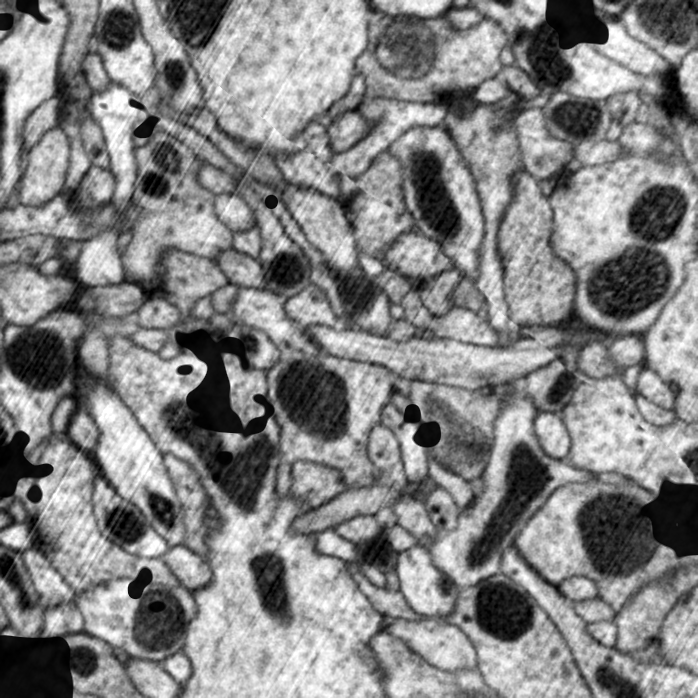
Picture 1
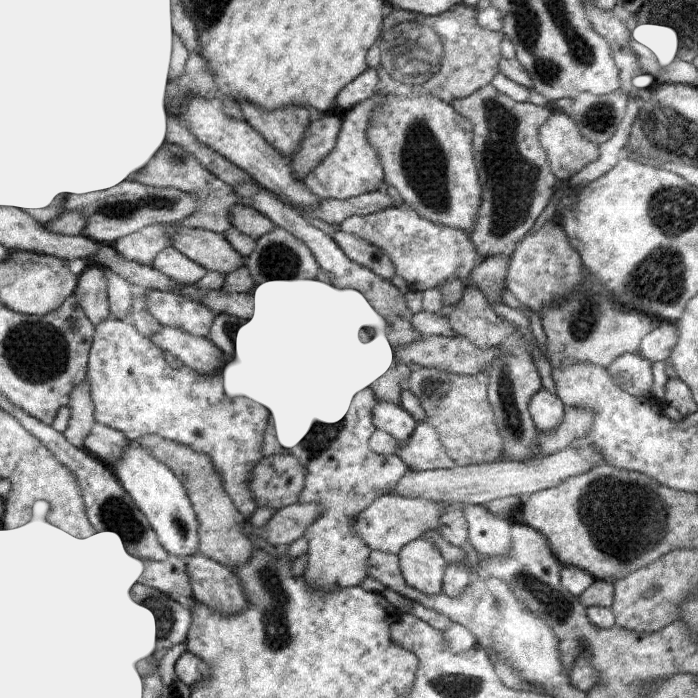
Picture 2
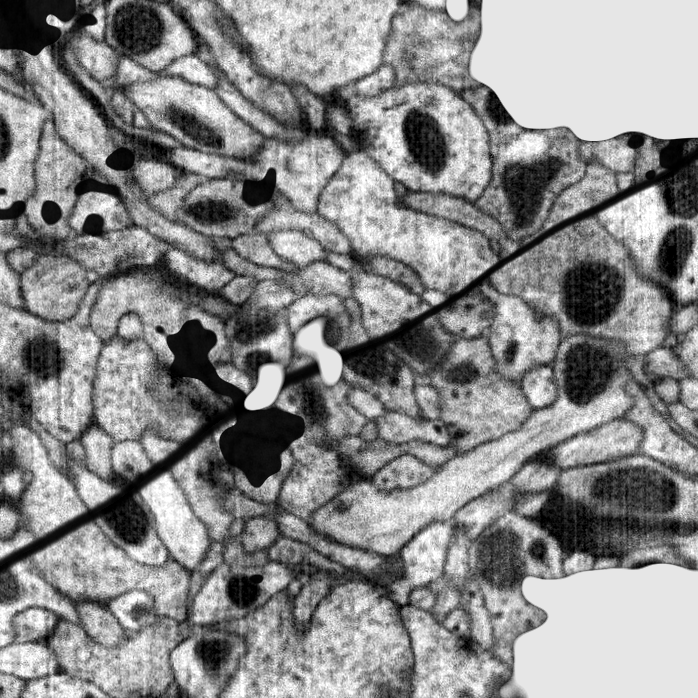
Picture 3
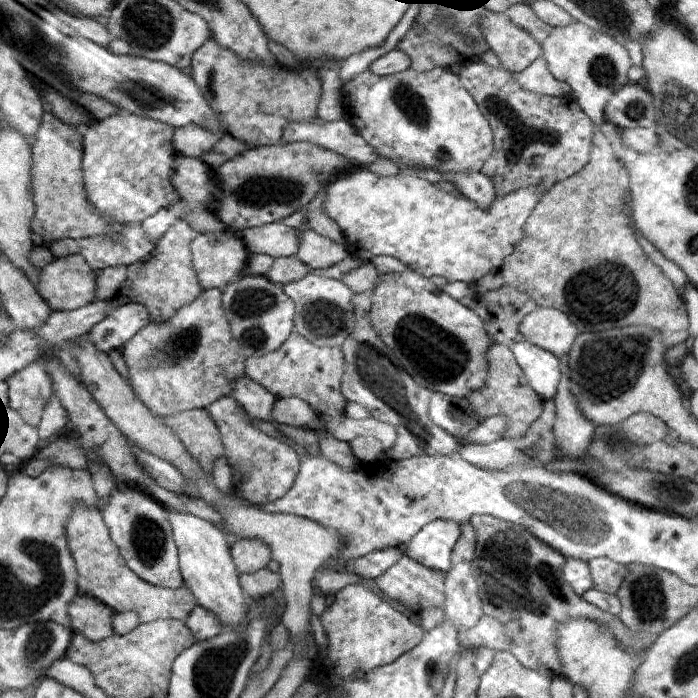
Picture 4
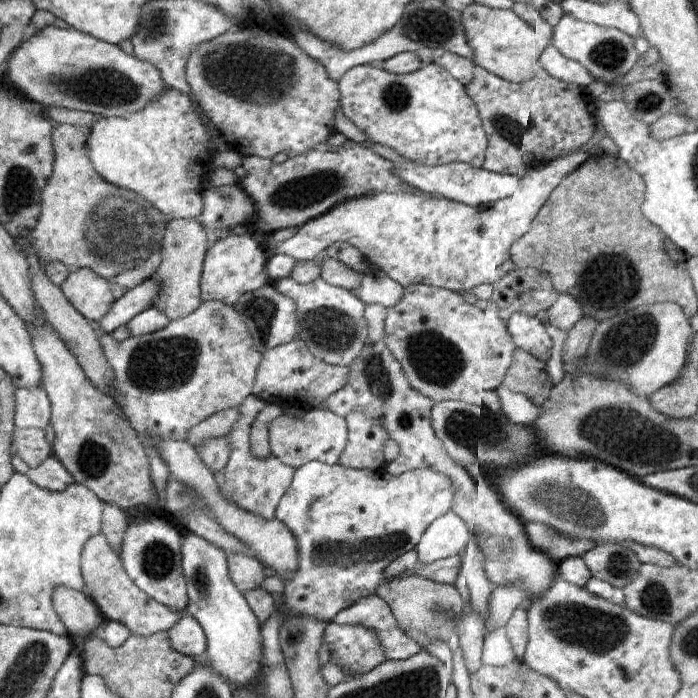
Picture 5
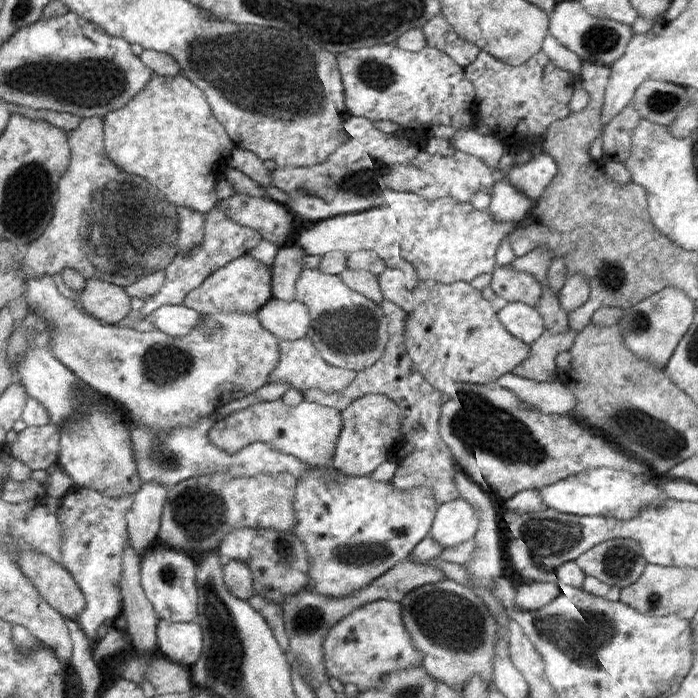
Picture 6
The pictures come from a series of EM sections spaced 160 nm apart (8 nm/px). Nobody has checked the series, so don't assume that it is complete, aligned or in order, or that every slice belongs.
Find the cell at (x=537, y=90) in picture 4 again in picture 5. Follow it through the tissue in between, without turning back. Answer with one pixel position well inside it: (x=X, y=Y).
(x=565, y=70)

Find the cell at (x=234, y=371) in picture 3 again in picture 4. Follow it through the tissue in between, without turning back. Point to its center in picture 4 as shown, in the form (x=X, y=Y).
(x=255, y=399)

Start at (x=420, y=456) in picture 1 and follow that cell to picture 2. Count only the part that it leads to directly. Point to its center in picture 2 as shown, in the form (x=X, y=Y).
(x=388, y=418)

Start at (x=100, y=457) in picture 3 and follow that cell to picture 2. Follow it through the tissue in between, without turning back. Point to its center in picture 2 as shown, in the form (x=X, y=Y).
(x=82, y=416)

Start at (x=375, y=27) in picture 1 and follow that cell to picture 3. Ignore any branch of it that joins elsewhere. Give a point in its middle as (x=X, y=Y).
(x=460, y=50)

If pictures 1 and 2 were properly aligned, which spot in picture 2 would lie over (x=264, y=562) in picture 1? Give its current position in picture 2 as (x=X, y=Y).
(x=258, y=557)

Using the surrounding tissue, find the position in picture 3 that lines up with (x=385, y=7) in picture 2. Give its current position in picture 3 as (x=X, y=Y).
(x=388, y=12)

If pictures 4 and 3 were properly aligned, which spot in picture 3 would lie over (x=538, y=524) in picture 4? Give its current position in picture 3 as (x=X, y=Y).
(x=535, y=519)

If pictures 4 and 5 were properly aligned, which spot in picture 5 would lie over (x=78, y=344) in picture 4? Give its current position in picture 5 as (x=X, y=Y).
(x=77, y=352)

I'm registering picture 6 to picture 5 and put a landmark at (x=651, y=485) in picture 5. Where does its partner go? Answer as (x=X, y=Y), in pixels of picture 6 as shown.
(x=646, y=485)

